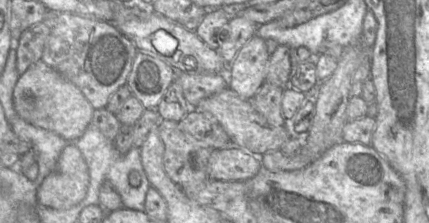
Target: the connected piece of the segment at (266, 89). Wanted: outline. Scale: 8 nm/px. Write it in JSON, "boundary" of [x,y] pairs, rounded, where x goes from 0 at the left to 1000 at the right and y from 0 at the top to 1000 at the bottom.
{"boundary":[[[615,368],[580,453],[632,565],[662,565],[667,538],[657,516],[655,457],[664,395]]]}

